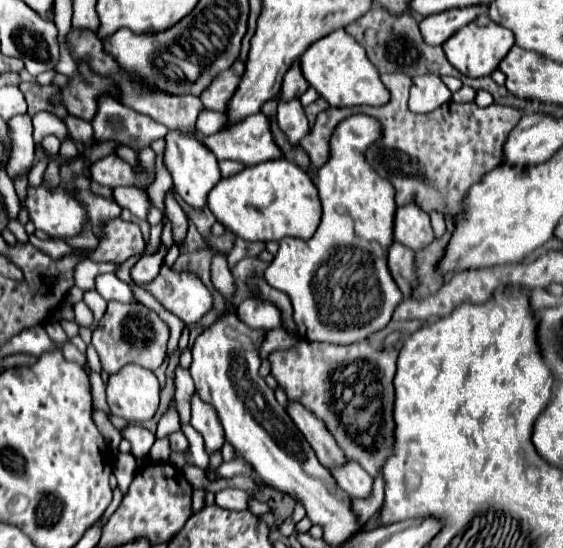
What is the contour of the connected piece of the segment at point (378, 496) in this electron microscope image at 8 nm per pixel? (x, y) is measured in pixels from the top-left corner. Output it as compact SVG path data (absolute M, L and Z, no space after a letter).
M376 477L374 479L374 491L368 499L352 498L352 511L358 515L358 523L365 525L367 521L378 511L378 507L384 501L384 479Z

